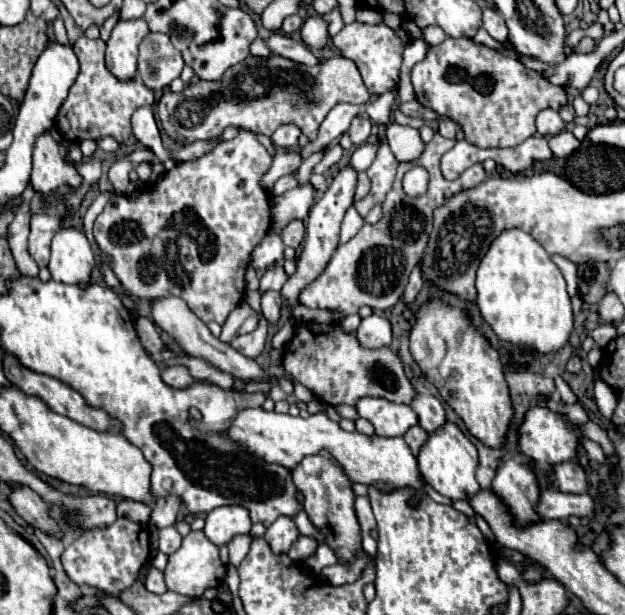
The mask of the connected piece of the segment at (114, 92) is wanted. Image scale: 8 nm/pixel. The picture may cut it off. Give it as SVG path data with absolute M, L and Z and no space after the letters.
M85 36L77 42L79 50L79 86L71 86L71 92L63 106L59 108L59 114L55 118L55 128L63 134L65 140L71 140L79 144L81 140L99 140L103 136L113 136L119 144L125 142L131 136L131 114L139 106L151 106L153 90L149 90L145 84L137 80L121 82L117 80L107 68L105 68L105 42L103 40L89 40Z

